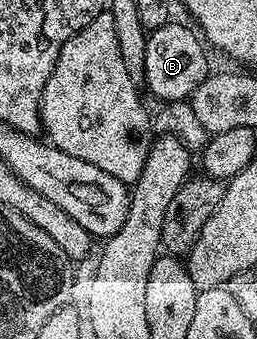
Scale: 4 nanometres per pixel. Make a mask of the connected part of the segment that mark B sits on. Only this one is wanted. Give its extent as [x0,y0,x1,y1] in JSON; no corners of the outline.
[144,23,212,102]

